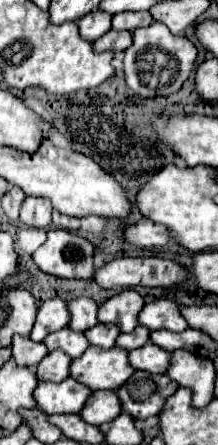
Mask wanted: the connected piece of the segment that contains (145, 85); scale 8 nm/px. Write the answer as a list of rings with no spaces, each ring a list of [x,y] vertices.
[[[152,22],[146,28],[132,32],[134,42],[124,56],[124,76],[128,88],[132,88],[142,98],[170,96],[178,92],[184,80],[192,74],[198,50],[186,36],[174,36],[162,22]]]

